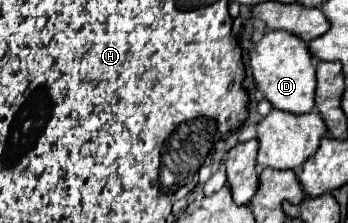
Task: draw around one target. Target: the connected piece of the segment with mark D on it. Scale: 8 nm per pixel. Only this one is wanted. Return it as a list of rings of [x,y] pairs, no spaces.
[[[269,31],[249,51],[249,67],[253,71],[255,87],[273,105],[273,109],[281,109],[295,115],[313,111],[315,61],[309,53],[307,43],[303,43],[301,39],[295,39],[295,35],[287,35],[287,31]]]

